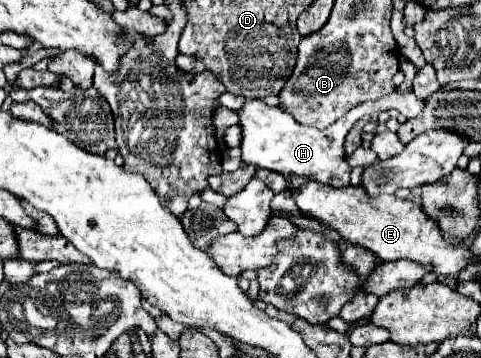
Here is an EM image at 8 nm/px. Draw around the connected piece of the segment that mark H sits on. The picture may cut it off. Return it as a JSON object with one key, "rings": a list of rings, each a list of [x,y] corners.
{"rings":[[[397,89],[394,92],[383,96],[378,100],[369,100],[352,108],[344,118],[336,120],[332,126],[326,130],[316,130],[308,126],[300,126],[292,116],[288,116],[282,108],[278,106],[268,106],[264,100],[244,100],[242,108],[236,110],[240,128],[242,128],[242,162],[244,164],[254,164],[266,170],[274,170],[282,176],[298,174],[298,176],[308,176],[314,178],[322,184],[340,188],[350,184],[350,166],[344,160],[344,138],[352,124],[360,120],[362,116],[369,116],[371,122],[377,122],[381,112],[390,109],[396,109],[406,118],[418,116],[422,112],[424,102],[420,102],[412,92],[410,94],[398,94]]]}

